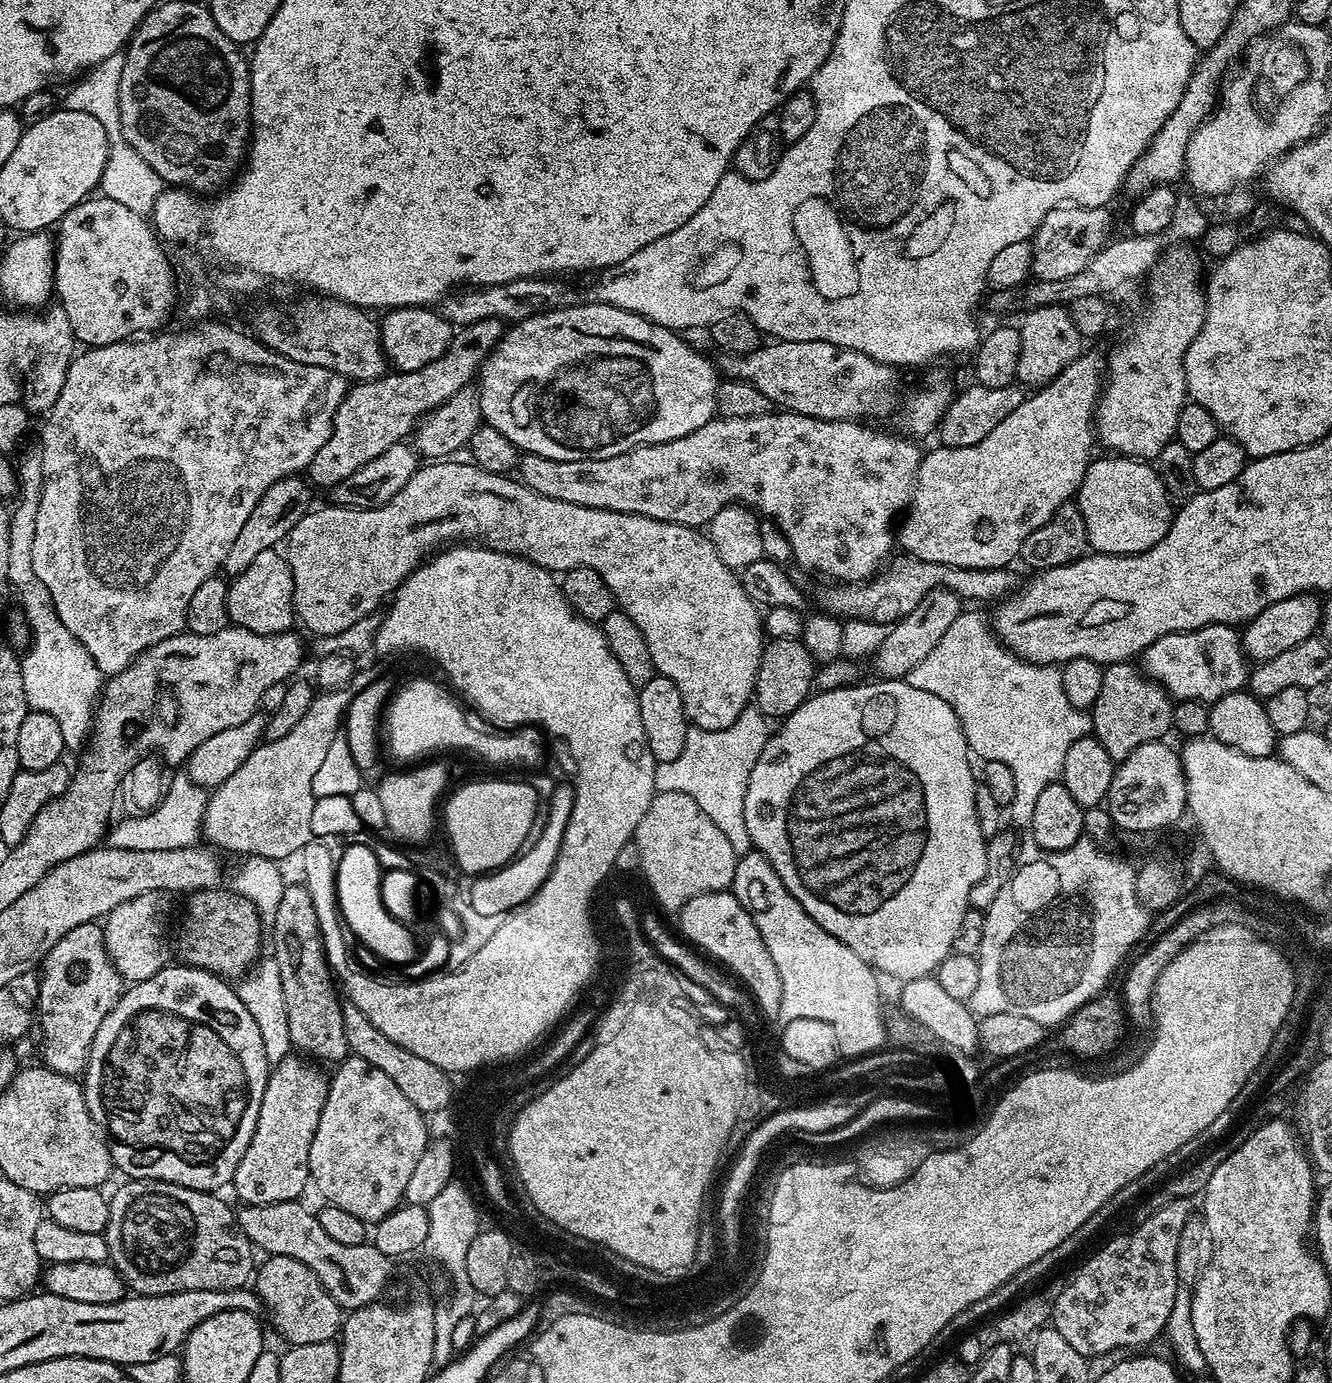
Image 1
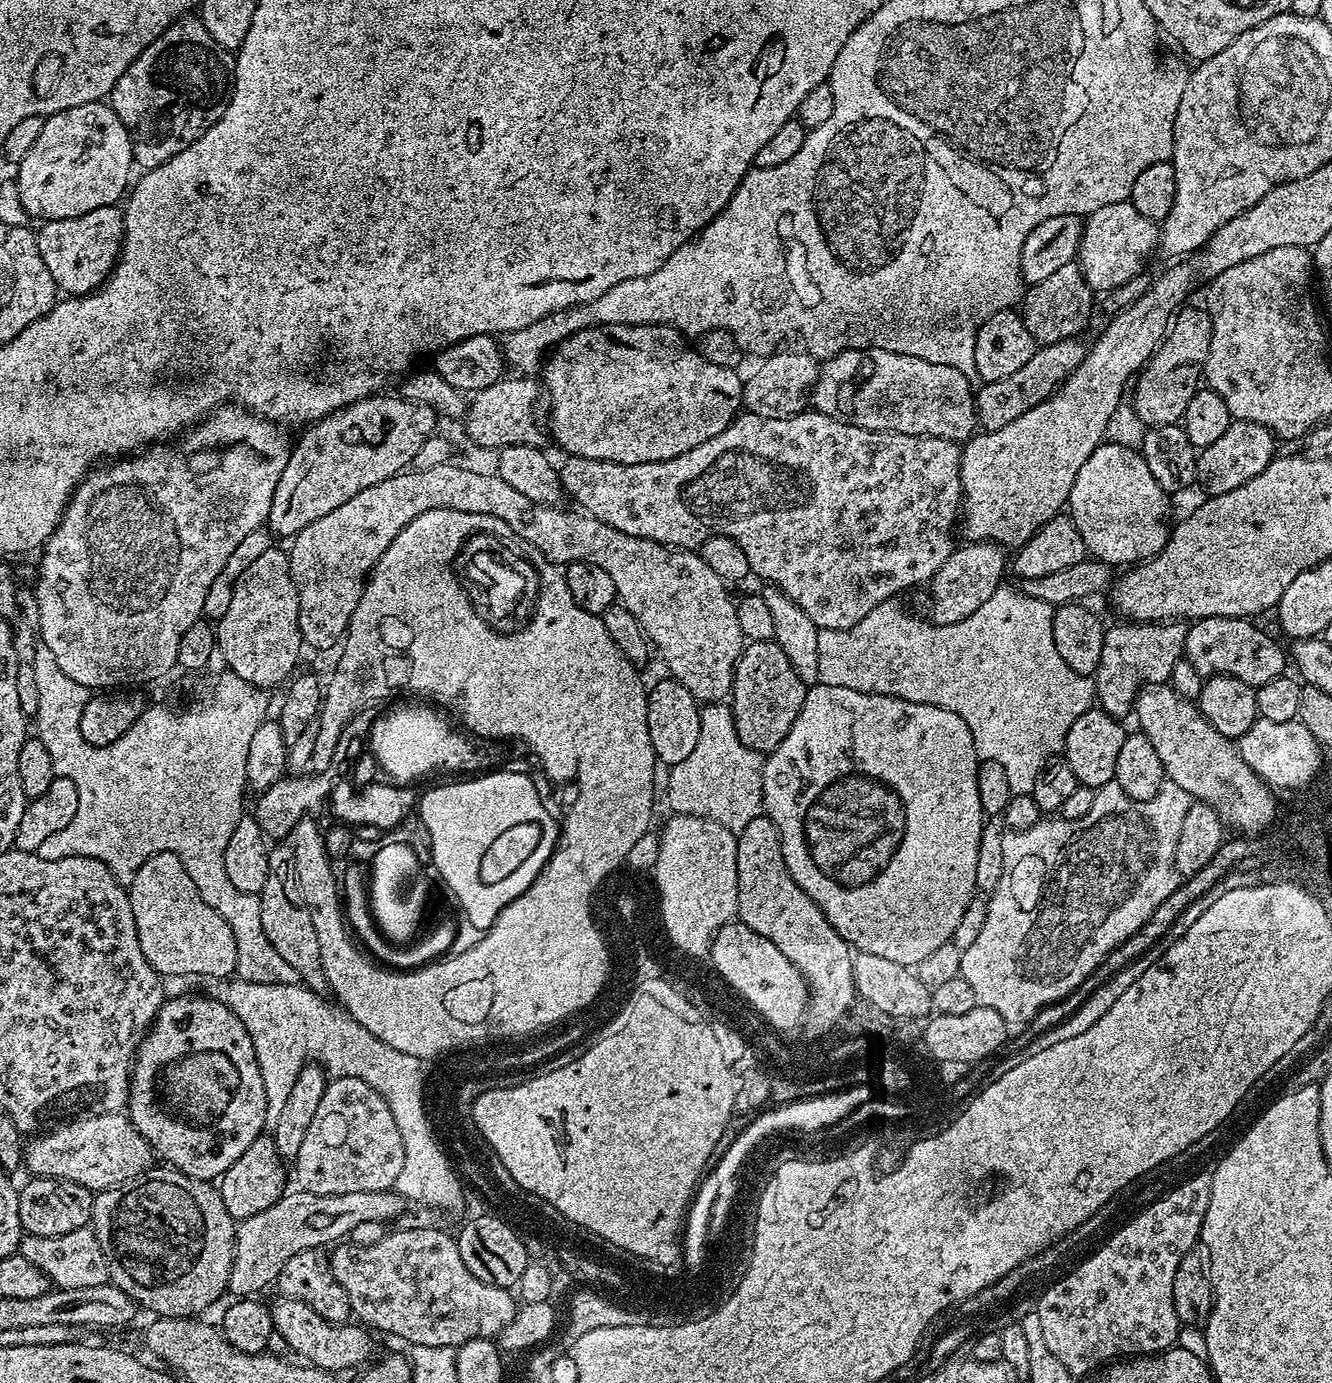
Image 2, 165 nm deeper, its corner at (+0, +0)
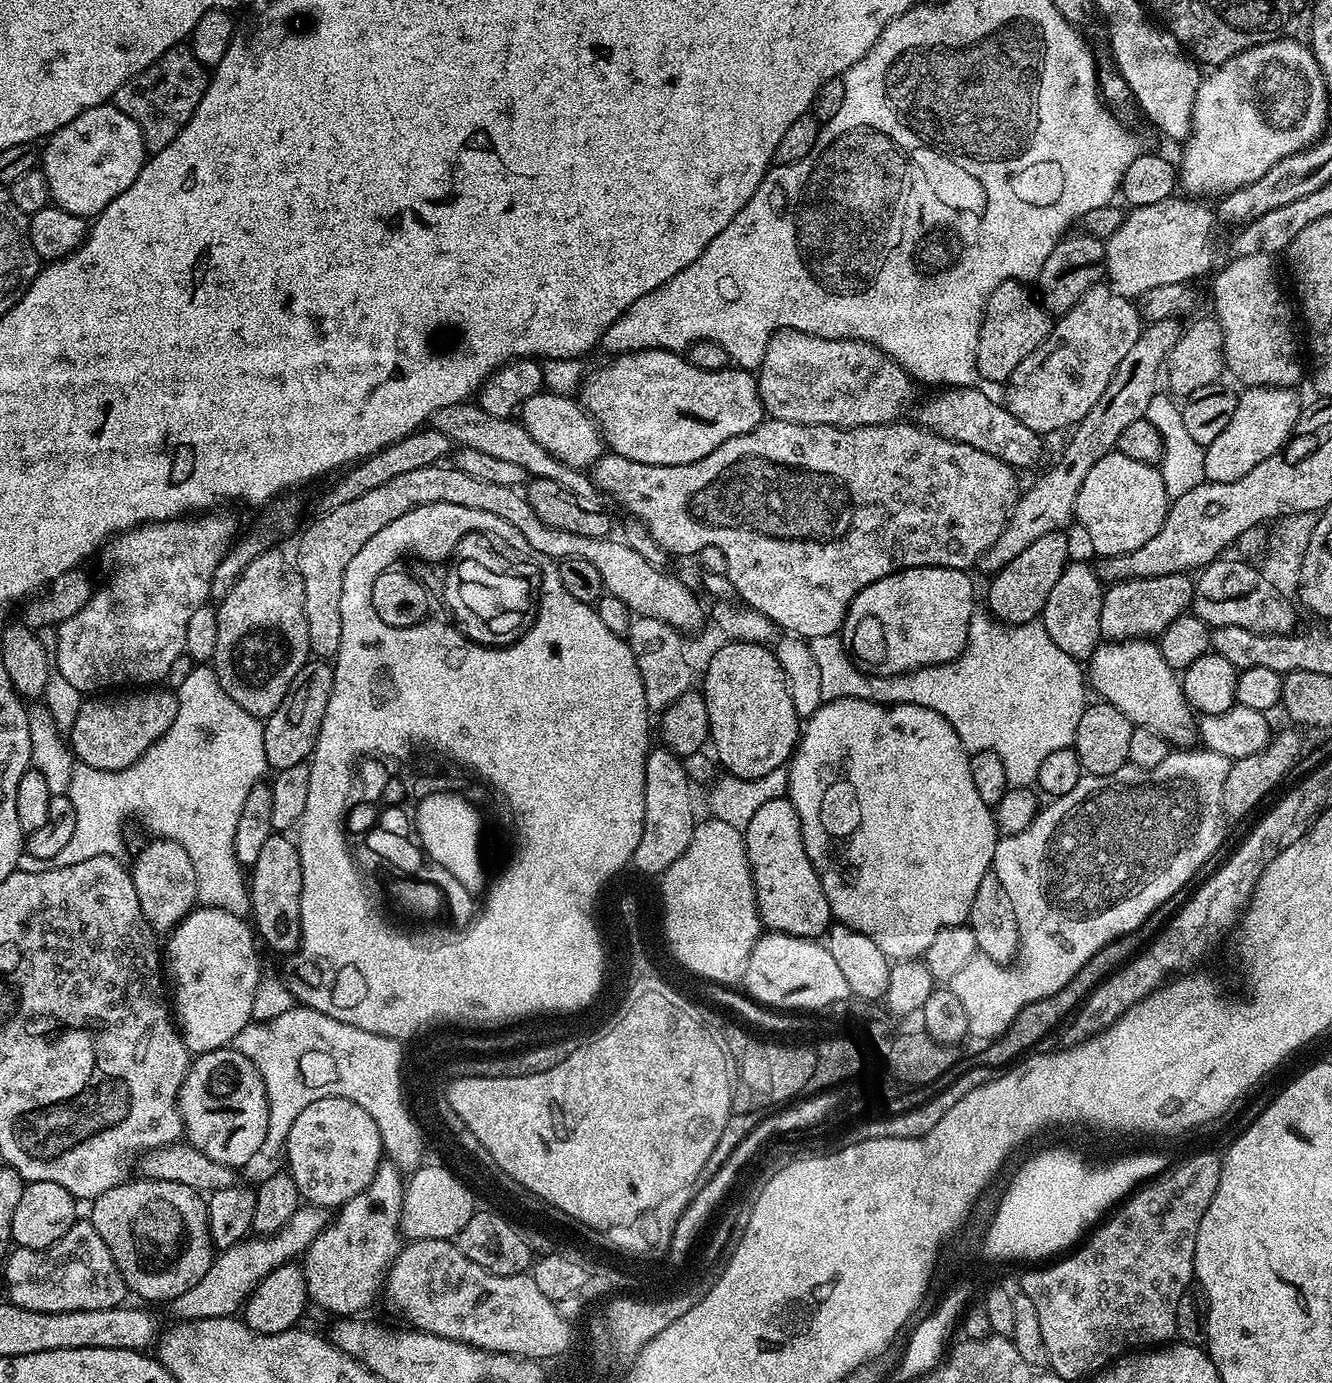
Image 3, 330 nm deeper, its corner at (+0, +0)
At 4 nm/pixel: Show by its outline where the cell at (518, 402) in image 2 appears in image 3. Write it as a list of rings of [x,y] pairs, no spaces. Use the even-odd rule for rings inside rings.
[[[541,390],[534,398],[525,400],[518,413],[524,428],[545,450],[550,450],[558,462],[581,470],[591,469],[592,465],[605,455],[606,445],[595,420],[571,396],[559,396],[547,390]]]

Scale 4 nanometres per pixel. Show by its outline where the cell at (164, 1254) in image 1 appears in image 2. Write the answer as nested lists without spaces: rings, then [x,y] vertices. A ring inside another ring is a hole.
[[[153,1166],[118,1188],[97,1191],[90,1227],[102,1246],[109,1281],[135,1300],[141,1309],[149,1308],[160,1318],[196,1318],[229,1291],[237,1225],[215,1183],[195,1180],[171,1166]]]

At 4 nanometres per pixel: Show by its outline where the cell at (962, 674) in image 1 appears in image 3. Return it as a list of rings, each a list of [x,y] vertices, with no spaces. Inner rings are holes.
[[[984,610],[972,615],[968,645],[951,664],[935,664],[929,668],[919,668],[917,672],[903,672],[897,676],[877,676],[857,664],[850,655],[845,641],[839,635],[813,636],[810,643],[814,662],[818,666],[825,702],[840,698],[869,700],[875,704],[913,704],[926,710],[934,710],[954,726],[958,738],[969,752],[993,752],[1002,758],[1002,766],[1012,774],[1016,772],[1016,760],[1038,762],[1051,754],[1054,741],[1052,732],[1060,728],[1056,720],[1064,716],[1067,704],[1076,704],[1086,692],[1086,672],[1081,661],[1075,660],[1066,650],[1061,650],[1046,634],[1043,623],[1001,624],[995,616]]]

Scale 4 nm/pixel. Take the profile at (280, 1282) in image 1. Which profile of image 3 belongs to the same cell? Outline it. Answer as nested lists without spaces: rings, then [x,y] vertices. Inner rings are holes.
[[[387,1158],[381,1159],[370,1186],[341,1204],[336,1221],[328,1222],[313,1238],[302,1256],[308,1299],[313,1305],[333,1312],[336,1318],[356,1318],[381,1293],[386,1273],[402,1247],[400,1215],[405,1183],[400,1167]]]

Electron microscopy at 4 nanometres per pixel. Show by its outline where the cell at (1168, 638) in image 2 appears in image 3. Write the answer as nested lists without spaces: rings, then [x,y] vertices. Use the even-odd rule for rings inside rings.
[[[1182,572],[1158,578],[1119,580],[1117,584],[1107,585],[1102,598],[1101,637],[1108,642],[1159,638],[1174,618],[1185,615],[1191,609],[1193,587],[1193,577]]]

